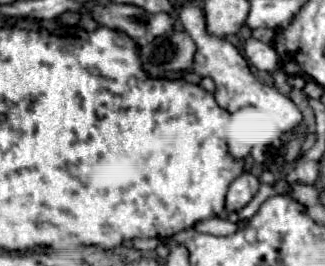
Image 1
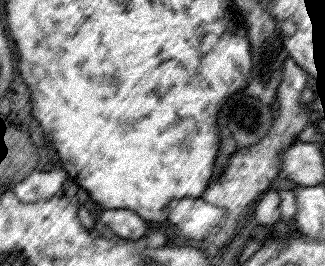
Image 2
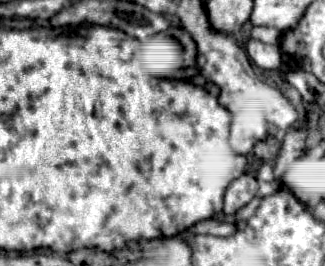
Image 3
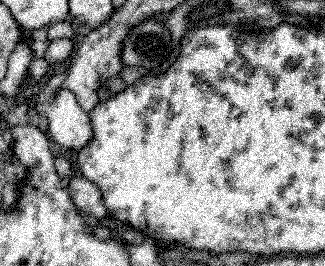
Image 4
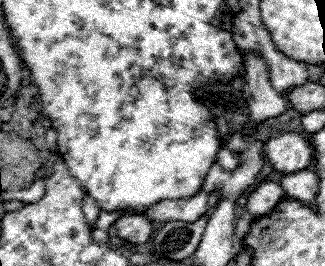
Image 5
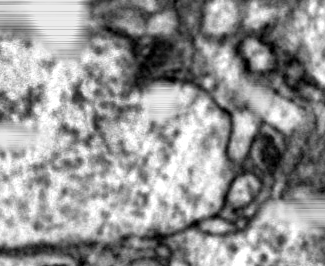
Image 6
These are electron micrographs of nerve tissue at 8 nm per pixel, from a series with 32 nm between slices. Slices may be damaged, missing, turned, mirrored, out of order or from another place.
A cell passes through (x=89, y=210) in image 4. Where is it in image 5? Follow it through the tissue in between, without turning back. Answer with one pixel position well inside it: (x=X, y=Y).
(x=135, y=229)

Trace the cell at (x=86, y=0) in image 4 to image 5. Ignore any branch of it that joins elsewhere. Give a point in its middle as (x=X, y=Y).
(x=288, y=154)

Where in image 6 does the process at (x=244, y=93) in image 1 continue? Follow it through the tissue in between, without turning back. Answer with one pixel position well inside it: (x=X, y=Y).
(x=235, y=88)

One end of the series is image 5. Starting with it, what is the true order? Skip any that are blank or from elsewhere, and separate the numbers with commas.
5, 6, 1, 3, 2, 4

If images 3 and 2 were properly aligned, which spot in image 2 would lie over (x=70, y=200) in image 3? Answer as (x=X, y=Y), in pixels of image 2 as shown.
(x=72, y=63)

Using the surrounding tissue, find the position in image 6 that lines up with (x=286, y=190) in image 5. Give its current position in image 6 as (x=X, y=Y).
(x=253, y=32)

